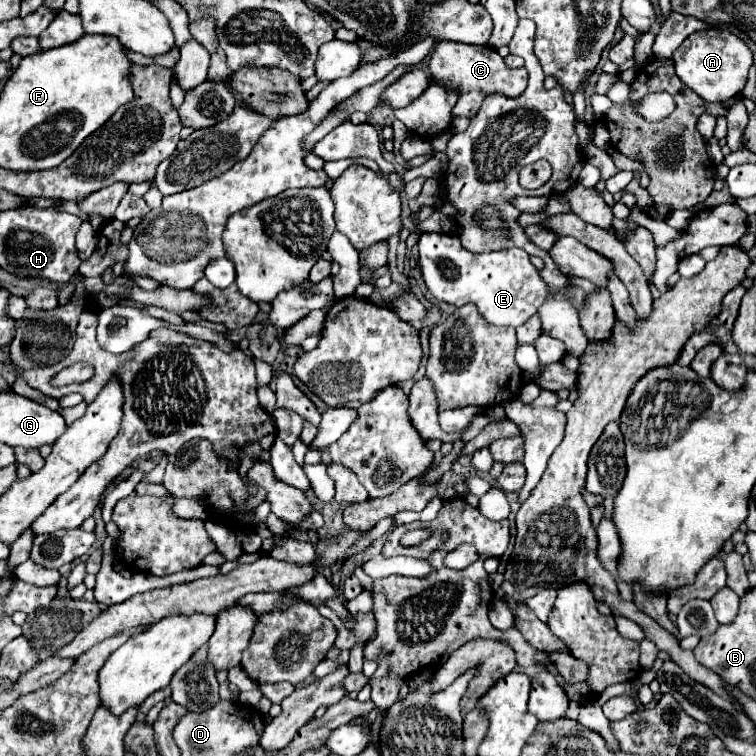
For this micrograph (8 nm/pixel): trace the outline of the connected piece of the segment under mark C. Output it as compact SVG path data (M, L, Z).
M443 40L429 56L429 72L433 78L443 82L447 88L459 88L459 100L453 108L453 116L473 118L479 112L481 102L491 92L501 92L511 98L521 96L527 86L527 70L525 68L507 68L503 58L489 46L469 46L461 42Z

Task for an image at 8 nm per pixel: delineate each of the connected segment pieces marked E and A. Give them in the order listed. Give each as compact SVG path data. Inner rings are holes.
M423 232L419 238L419 258L423 282L431 296L453 306L473 302L489 324L521 326L547 300L549 292L543 286L539 270L531 264L521 248L503 248L489 254L473 254L465 250L457 236Z
M707 28L687 36L685 42L673 52L673 62L679 80L683 80L683 84L687 84L687 88L691 88L703 100L707 98L707 102L727 102L733 96L737 96L747 84L747 74L749 66L753 64L753 54L749 46L729 30ZM703 84L707 86L705 92Z

